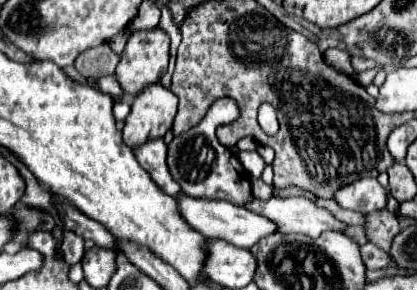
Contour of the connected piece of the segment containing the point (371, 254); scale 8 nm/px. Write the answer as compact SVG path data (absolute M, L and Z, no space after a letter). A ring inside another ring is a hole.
M366 243L364 247L360 247L360 253L362 253L362 261L366 269L386 269L390 265L390 255L378 249L376 245Z

